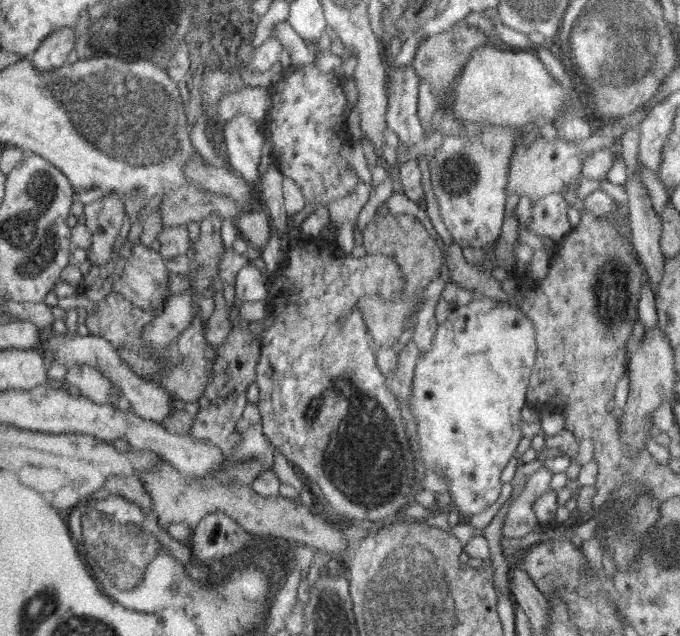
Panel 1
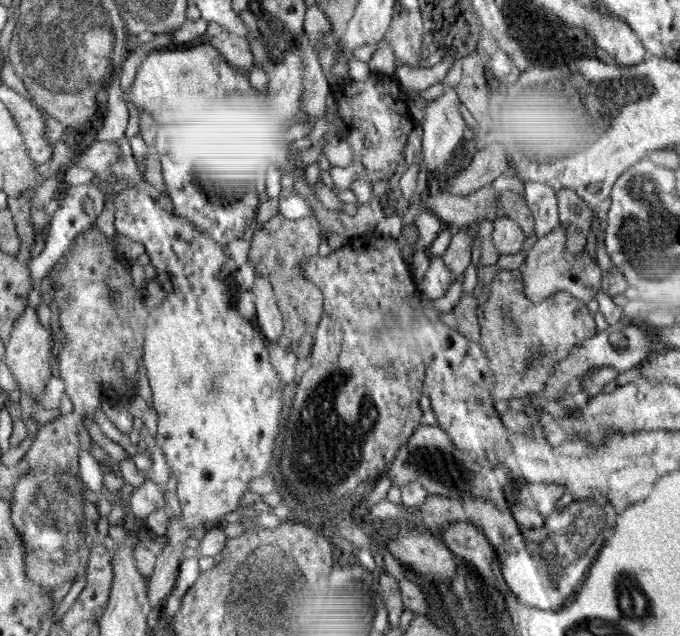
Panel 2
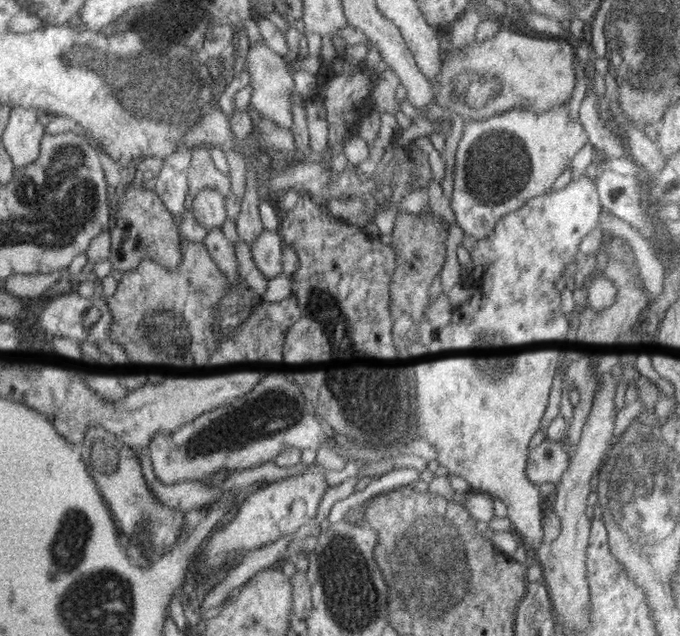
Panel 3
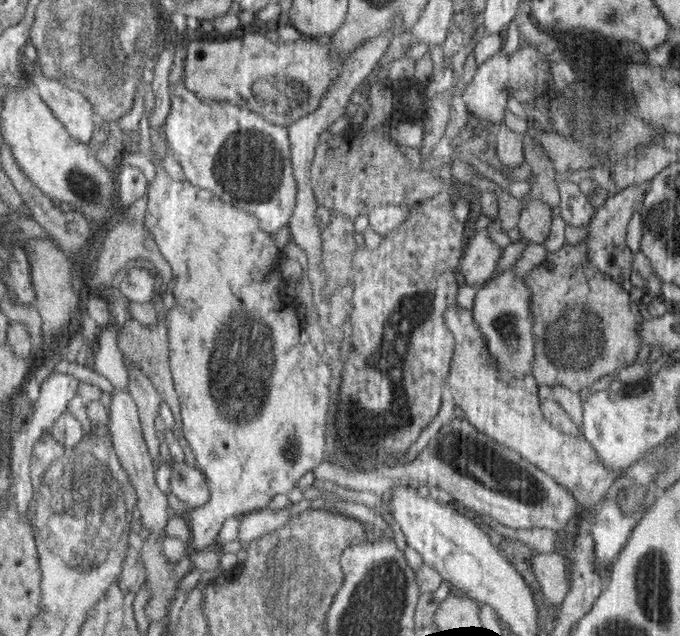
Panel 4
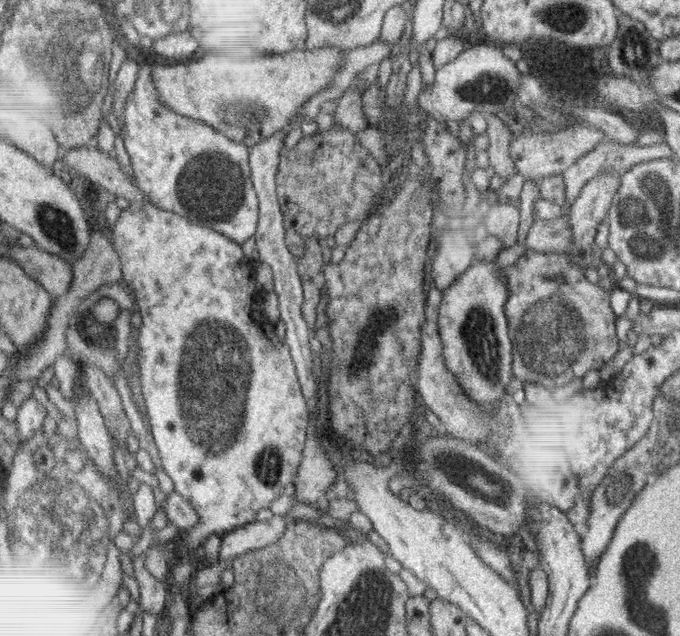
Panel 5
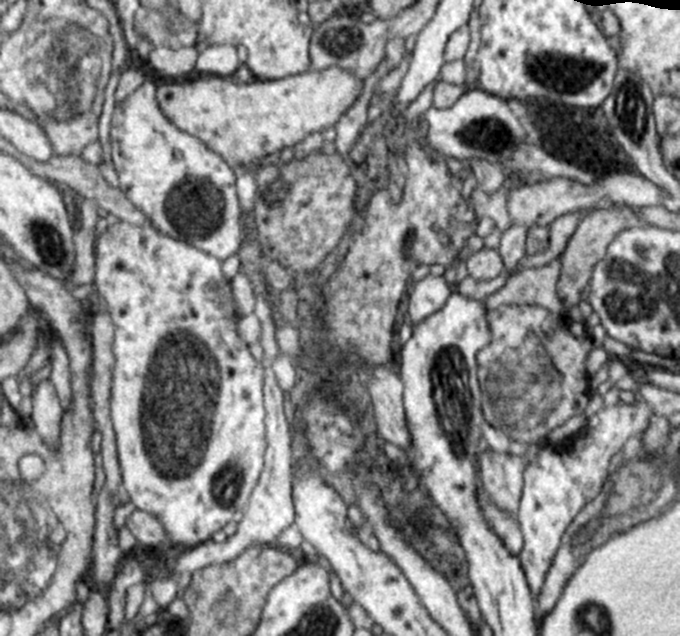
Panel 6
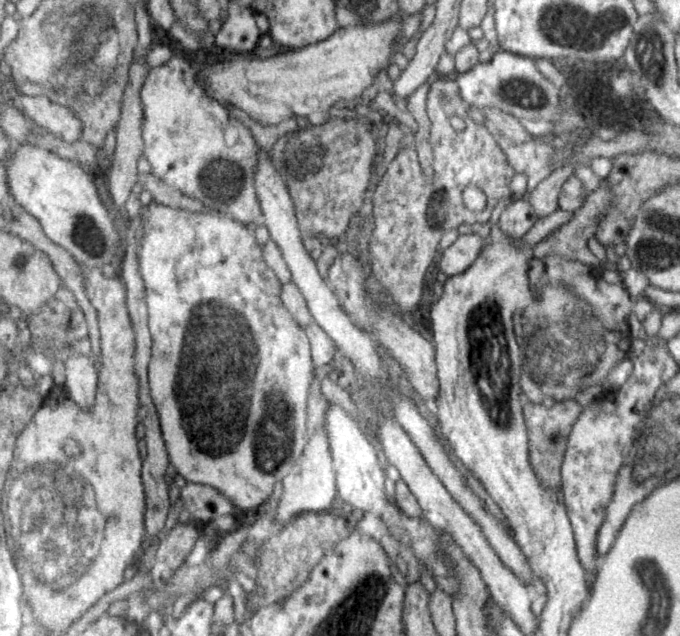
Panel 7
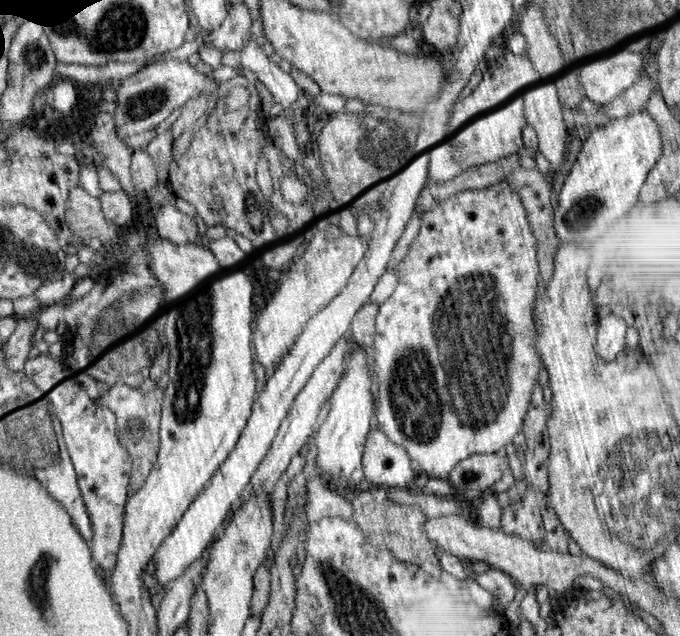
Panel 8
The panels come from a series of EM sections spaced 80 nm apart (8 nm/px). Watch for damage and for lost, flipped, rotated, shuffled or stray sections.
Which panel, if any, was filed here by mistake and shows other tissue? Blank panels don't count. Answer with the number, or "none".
none

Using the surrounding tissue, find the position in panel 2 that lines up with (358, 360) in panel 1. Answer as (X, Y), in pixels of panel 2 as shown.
(321, 360)

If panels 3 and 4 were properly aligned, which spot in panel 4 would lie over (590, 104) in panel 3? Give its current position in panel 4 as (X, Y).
(159, 100)

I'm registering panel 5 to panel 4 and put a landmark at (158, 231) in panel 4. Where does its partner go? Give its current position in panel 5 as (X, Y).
(123, 255)

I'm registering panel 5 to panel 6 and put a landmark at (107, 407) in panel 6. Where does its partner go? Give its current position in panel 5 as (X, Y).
(143, 396)

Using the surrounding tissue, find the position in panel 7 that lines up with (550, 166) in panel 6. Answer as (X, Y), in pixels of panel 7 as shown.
(574, 120)

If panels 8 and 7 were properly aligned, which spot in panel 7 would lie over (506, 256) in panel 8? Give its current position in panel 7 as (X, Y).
(180, 284)

